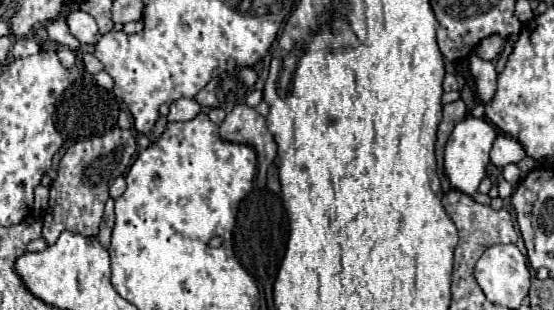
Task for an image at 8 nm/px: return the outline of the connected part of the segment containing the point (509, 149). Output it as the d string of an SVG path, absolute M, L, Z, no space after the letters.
M499 135L495 139L493 149L491 149L491 163L495 167L505 167L509 163L519 163L521 159L525 159L525 151L515 139L509 139L507 135Z

